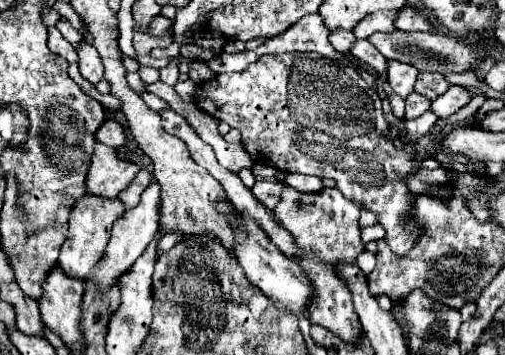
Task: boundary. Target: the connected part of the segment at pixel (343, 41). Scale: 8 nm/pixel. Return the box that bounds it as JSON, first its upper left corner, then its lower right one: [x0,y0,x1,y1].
[328,29,356,53]

